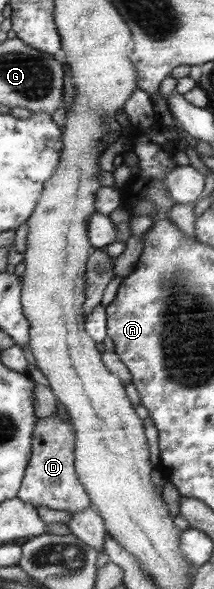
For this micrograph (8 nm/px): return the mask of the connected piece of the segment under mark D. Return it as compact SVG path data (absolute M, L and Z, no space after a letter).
M58 415L39 419L33 433L33 453L26 466L17 499L29 502L34 507L44 506L72 515L84 512L92 505L76 470L76 444L77 433L71 423L66 423Z

